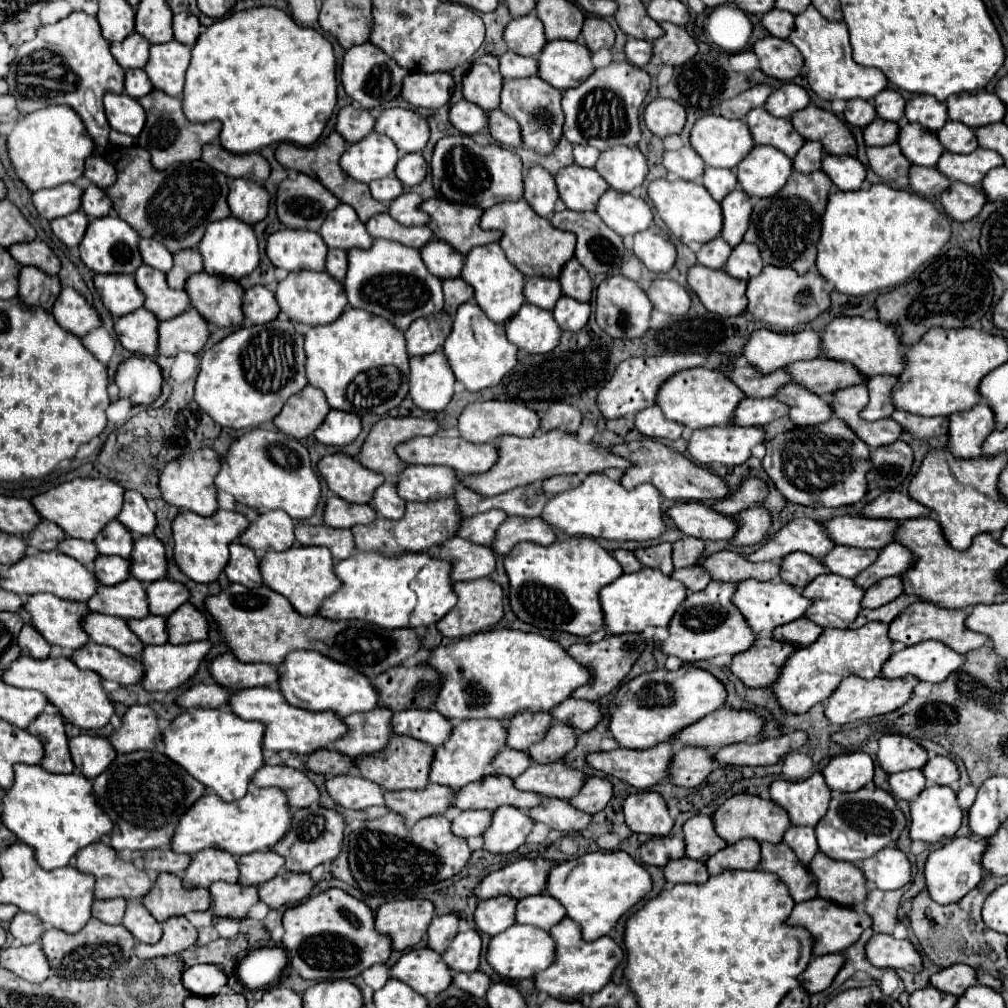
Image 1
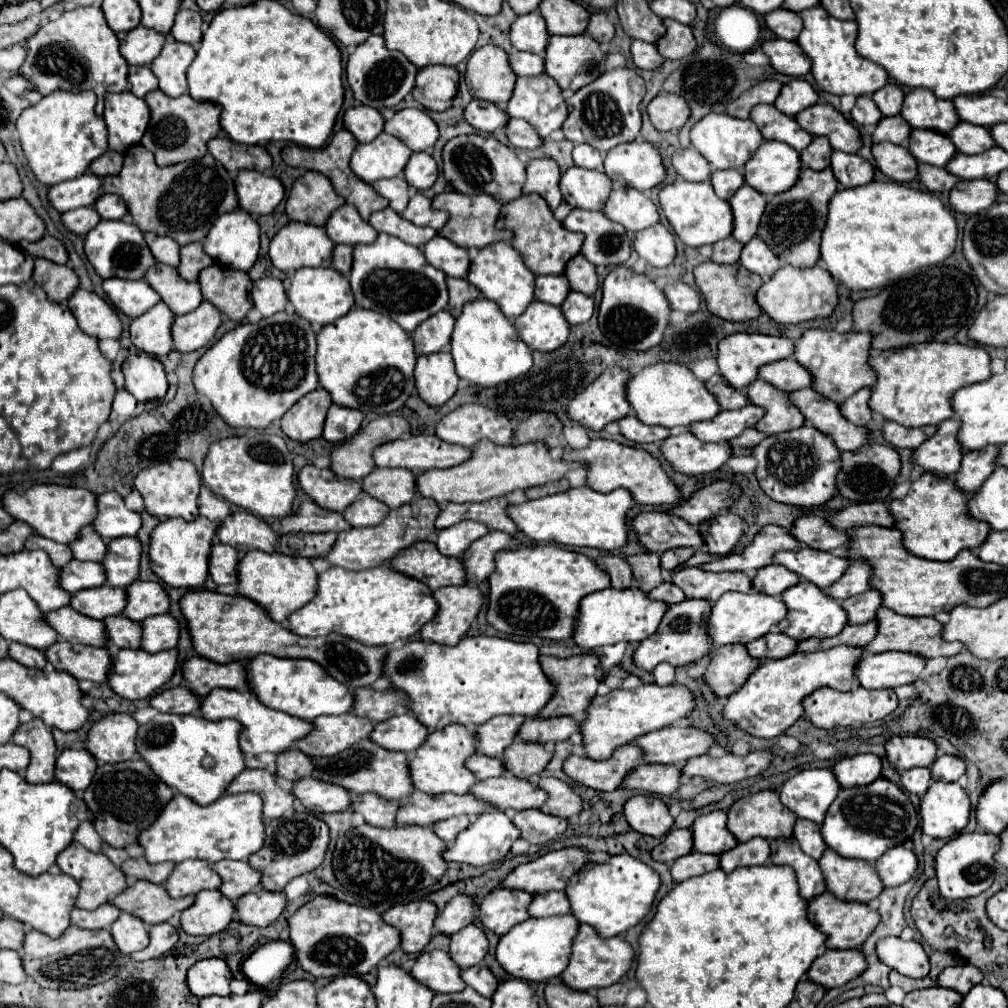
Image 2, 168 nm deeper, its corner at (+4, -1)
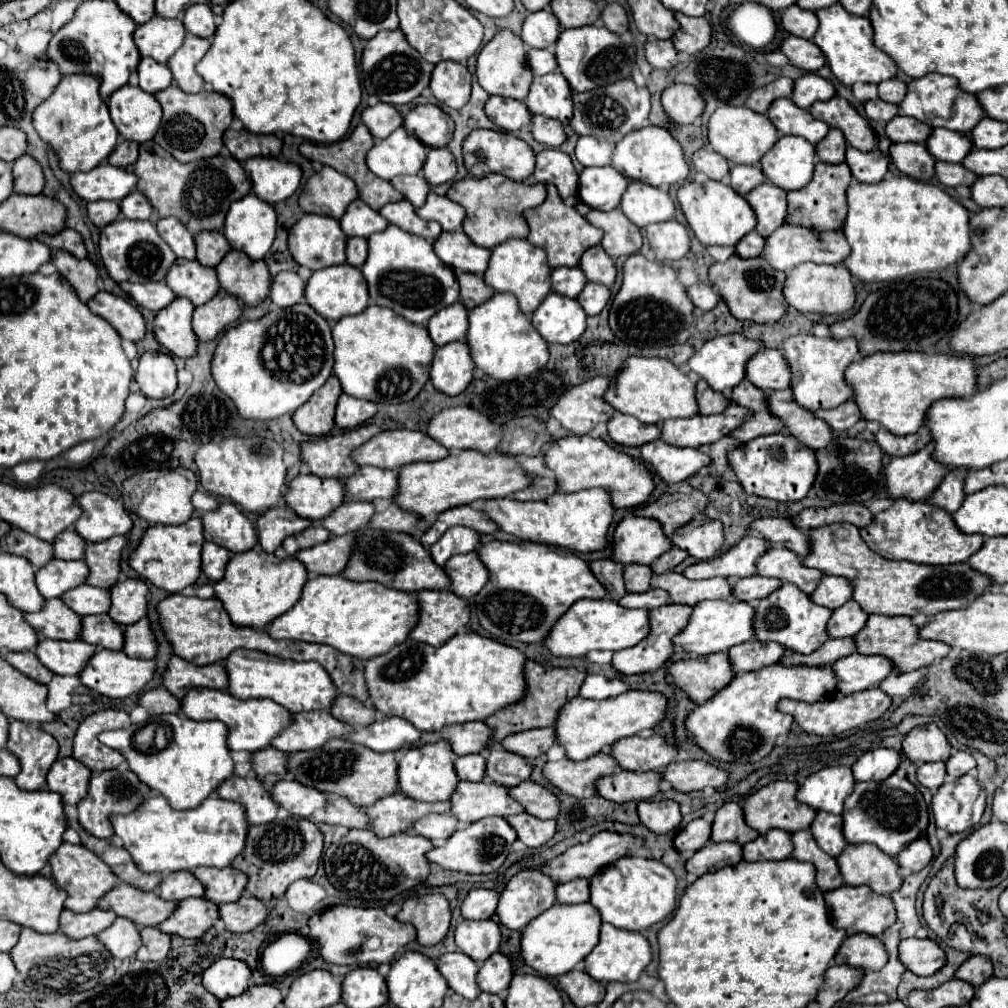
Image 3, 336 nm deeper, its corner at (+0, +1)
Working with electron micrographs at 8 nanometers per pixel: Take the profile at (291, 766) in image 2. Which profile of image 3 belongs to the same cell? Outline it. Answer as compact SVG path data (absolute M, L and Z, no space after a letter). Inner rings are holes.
M272 746L252 754L252 770L266 790L270 790L276 782L286 778L286 758L288 756L284 752Z

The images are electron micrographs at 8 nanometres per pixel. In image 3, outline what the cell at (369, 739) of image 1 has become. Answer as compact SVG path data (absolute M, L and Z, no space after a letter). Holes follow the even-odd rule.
M326 710L292 714L290 726L286 726L276 738L272 738L272 748L292 754L298 750L314 750L332 738L342 738L354 728L336 720Z

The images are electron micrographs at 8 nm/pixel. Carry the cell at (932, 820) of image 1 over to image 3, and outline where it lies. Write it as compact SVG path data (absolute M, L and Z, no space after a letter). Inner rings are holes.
M964 774L954 782L944 782L932 798L932 812L936 826L946 832L966 832L974 828L980 822L984 810L986 810L986 792L978 784L978 780L970 774Z

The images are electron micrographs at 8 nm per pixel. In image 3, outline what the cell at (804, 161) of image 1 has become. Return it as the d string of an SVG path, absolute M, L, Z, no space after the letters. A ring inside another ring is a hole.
M832 128L822 142L816 144L816 154L822 162L828 164L840 164L846 158L846 138L842 130Z

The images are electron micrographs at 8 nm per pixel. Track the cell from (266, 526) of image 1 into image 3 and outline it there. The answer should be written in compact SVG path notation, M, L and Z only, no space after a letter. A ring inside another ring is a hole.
M222 502L216 510L202 512L200 520L204 538L230 552L246 552L258 544L254 524L232 502Z

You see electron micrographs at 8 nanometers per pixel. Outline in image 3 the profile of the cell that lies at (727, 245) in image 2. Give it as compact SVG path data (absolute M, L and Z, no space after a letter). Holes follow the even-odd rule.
M752 230L750 234L746 234L738 244L736 244L736 254L742 258L754 258L754 256L762 256L764 250L764 238L760 238L760 234L756 230Z

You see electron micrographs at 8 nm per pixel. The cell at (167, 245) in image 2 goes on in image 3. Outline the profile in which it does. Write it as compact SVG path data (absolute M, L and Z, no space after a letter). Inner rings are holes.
M160 218L156 222L160 236L166 240L166 244L174 250L174 254L178 258L186 258L186 260L194 260L196 258L196 244L194 244L194 234L190 234L186 230L186 226L182 226L182 222L178 222L178 218Z

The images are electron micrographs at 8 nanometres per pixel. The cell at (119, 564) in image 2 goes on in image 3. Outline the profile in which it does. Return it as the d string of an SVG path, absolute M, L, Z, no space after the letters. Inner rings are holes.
M114 536L104 542L86 544L84 560L90 570L86 584L106 590L114 586L120 574L120 552L124 546L126 546L126 536Z

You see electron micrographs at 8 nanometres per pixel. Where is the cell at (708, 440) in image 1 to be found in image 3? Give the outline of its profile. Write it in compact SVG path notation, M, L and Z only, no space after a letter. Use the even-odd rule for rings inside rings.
M662 440L640 446L640 456L644 464L650 466L652 472L668 484L684 482L696 470L708 466L710 462L710 458L696 448L676 448Z

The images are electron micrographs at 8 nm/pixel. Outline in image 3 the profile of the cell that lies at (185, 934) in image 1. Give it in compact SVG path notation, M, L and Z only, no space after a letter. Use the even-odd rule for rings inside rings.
M142 928L140 930L142 948L136 952L136 958L142 962L148 960L164 960L170 950L170 936L160 932L158 928Z

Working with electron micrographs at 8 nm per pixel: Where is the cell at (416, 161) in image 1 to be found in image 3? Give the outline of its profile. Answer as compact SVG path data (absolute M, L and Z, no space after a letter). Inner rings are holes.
M432 148L422 172L430 186L438 186L438 184L444 184L456 176L458 164L448 148Z

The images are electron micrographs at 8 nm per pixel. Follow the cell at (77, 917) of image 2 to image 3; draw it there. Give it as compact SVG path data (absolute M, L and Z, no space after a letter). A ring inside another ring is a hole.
M94 908L94 910L84 912L84 914L74 914L70 910L62 910L58 930L72 940L80 940L86 936L100 934L102 930L112 926L114 920L116 920L114 912L100 910L100 908Z

